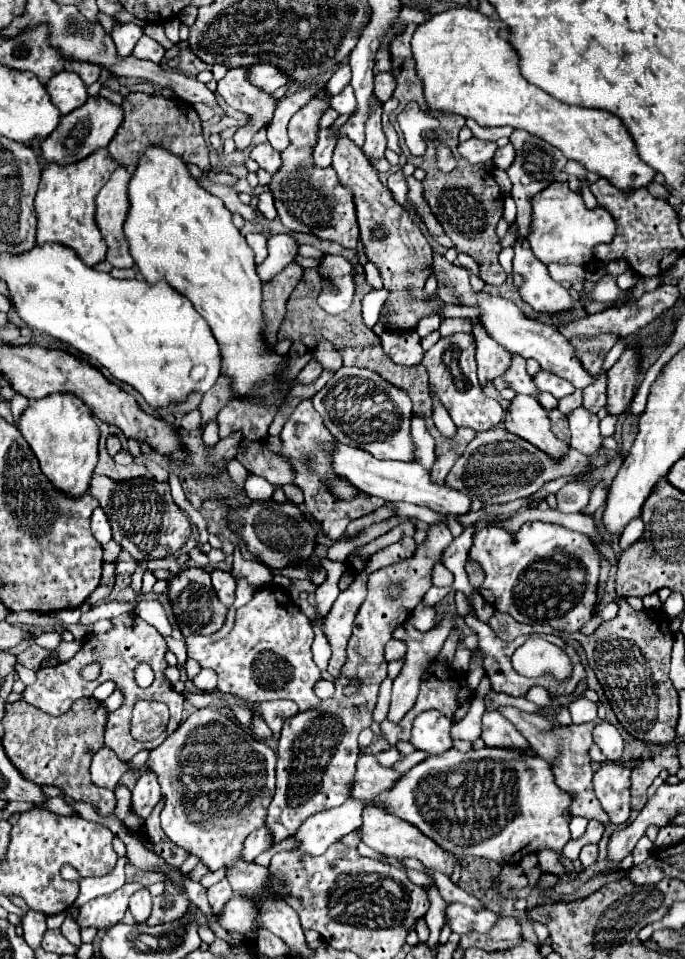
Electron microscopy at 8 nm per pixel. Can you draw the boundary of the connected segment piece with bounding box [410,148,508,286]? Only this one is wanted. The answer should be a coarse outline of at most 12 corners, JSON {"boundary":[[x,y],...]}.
{"boundary":[[434,148],[426,170],[424,200],[458,252],[500,286],[496,224],[504,196],[484,164],[458,158],[436,170]]}

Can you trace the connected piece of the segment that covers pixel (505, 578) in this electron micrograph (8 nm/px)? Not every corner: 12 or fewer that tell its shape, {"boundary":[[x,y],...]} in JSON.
{"boundary":[[526,522],[476,532],[478,592],[516,622],[578,632],[600,556],[586,534]]}

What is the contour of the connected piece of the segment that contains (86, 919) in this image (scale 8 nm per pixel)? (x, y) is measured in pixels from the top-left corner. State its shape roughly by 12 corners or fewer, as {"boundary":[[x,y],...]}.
{"boundary":[[138,882],[80,908],[78,926],[106,930],[118,924]]}

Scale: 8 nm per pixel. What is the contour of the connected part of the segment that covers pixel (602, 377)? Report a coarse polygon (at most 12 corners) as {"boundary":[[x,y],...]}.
{"boundary":[[606,374],[582,390],[582,406],[598,412],[606,404]]}

